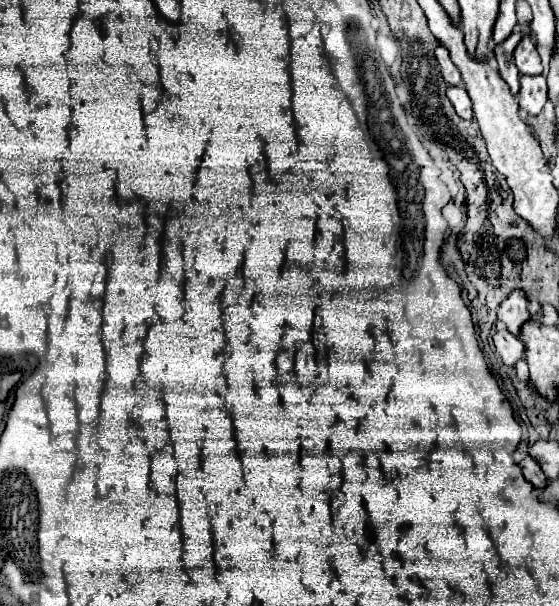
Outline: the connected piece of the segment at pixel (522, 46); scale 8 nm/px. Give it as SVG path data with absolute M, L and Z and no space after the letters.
M526 36L520 40L520 44L514 50L514 64L520 70L520 74L526 76L538 76L542 74L542 64L536 46L532 44L532 38Z

